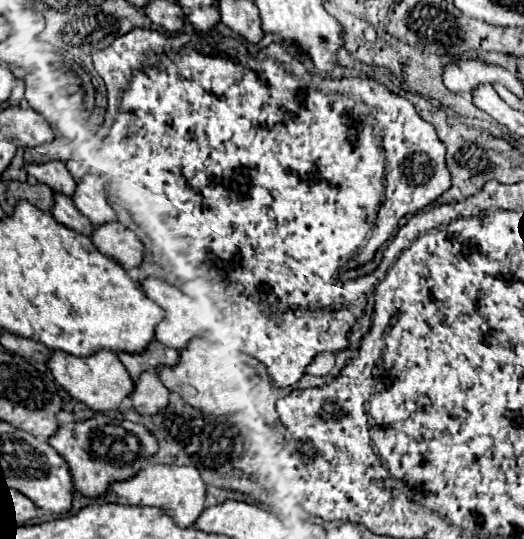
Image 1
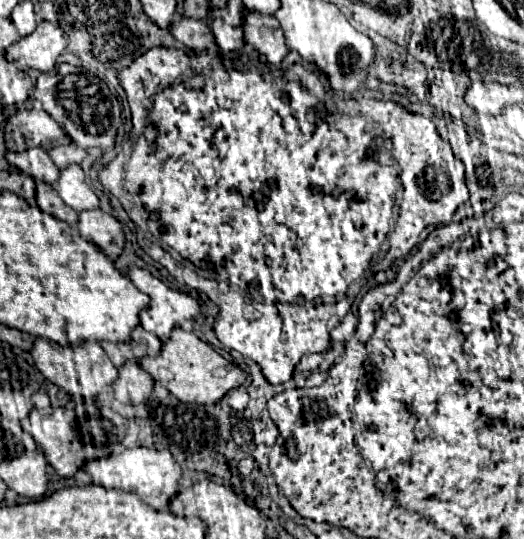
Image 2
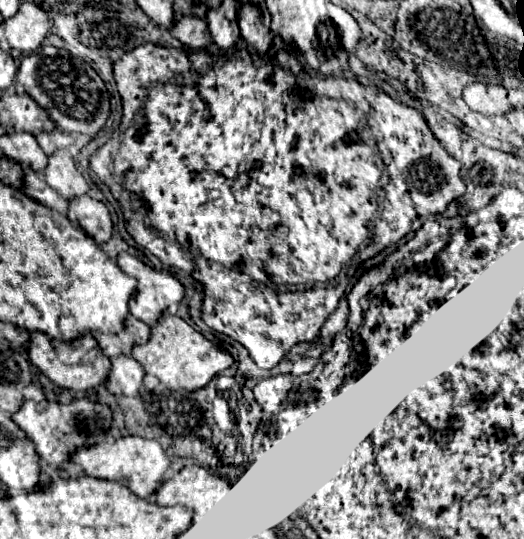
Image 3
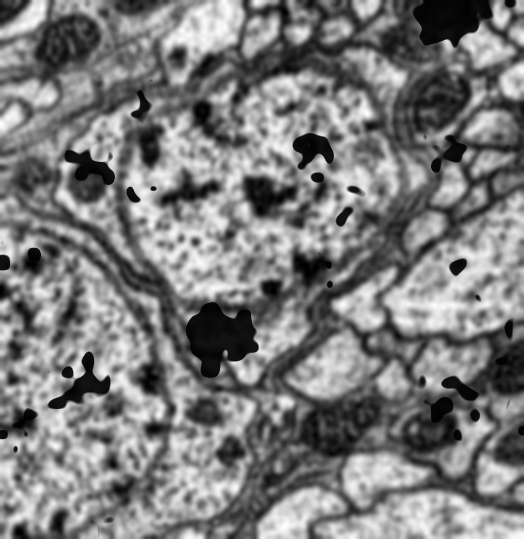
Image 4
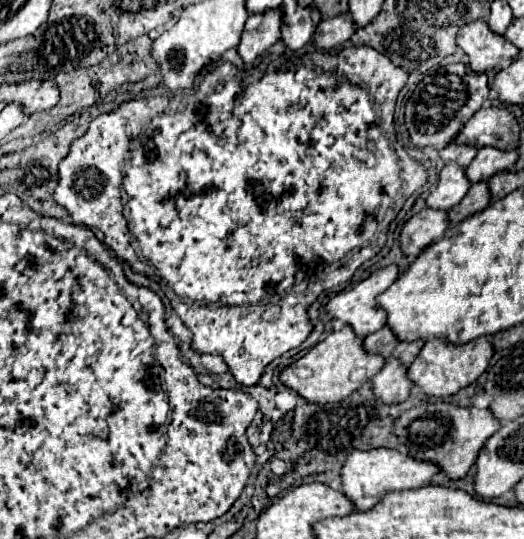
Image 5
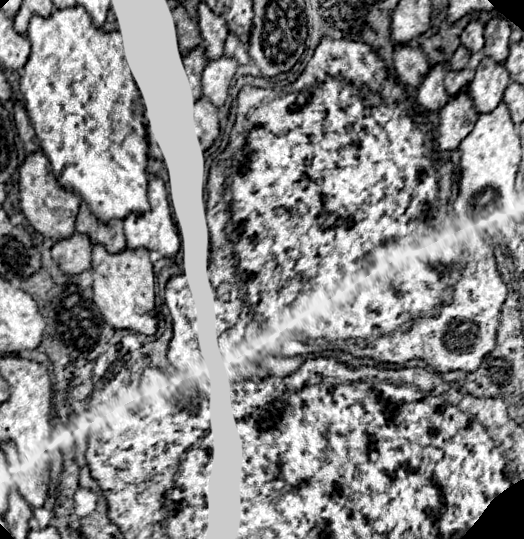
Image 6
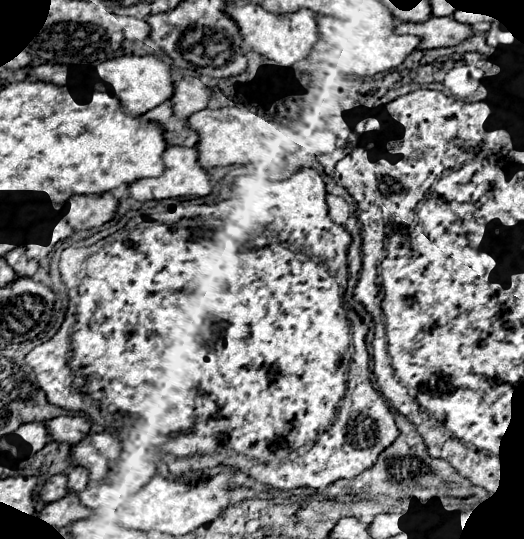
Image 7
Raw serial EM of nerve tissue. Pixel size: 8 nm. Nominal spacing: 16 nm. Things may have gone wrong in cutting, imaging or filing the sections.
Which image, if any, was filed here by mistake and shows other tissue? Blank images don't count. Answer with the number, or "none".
none

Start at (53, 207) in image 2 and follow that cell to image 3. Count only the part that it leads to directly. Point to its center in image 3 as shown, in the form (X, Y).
(35, 187)

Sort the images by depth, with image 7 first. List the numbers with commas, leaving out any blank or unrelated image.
7, 1, 4, 5, 2, 6, 3

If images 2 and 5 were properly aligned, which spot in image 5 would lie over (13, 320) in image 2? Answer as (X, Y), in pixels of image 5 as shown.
(510, 320)

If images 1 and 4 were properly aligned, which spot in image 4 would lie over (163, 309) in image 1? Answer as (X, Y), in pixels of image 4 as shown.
(381, 294)

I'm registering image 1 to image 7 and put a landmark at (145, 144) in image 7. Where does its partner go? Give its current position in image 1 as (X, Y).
(133, 329)

